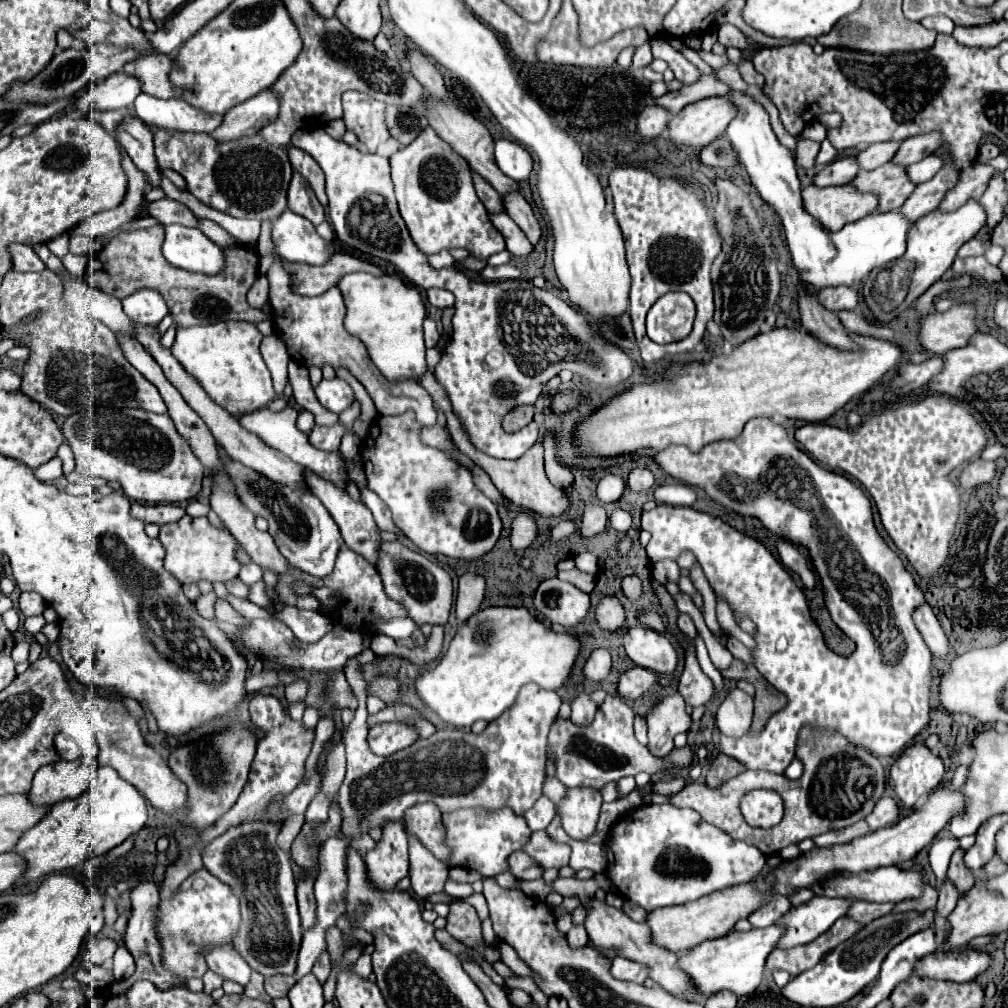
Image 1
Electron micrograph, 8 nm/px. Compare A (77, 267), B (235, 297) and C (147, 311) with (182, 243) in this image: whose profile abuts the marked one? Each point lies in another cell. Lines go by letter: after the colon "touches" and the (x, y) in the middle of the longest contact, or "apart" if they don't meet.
A: apart
B: touches (188, 269)
C: apart

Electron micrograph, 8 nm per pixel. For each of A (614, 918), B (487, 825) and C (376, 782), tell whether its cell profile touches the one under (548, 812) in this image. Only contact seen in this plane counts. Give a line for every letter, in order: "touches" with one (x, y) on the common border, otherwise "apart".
A: apart
B: touches (527, 823)
C: touches (533, 804)

